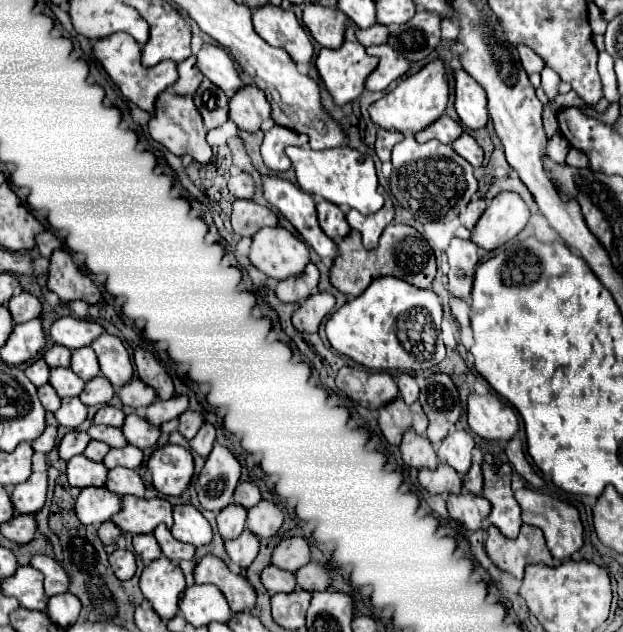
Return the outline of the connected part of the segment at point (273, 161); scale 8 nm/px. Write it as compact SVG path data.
M274 125L264 133L264 143L262 143L262 159L264 165L272 171L288 171L290 169L290 159L286 157L284 149L288 145L306 145L308 137L302 133L296 133L292 129Z

